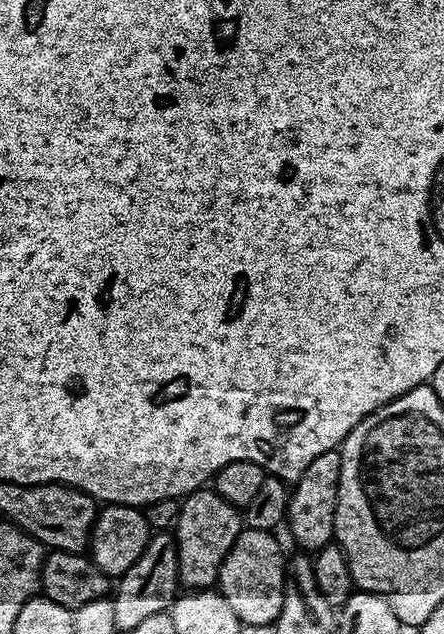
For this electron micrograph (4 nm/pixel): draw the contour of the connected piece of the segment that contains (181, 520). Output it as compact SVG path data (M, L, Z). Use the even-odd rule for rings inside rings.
M201 487L183 498L179 502L174 522L179 584L188 591L213 588L219 582L222 563L230 547L234 547L240 532L242 532L241 510L219 497L215 488Z

